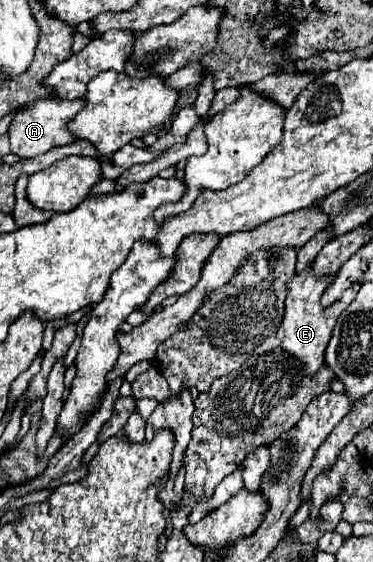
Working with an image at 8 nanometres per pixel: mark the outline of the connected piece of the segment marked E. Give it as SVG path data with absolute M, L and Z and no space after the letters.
M308 265L302 273L294 275L294 279L288 285L286 313L284 313L282 325L278 329L278 339L282 341L282 349L286 349L290 355L294 355L304 365L304 375L314 375L324 365L324 351L332 337L336 319L356 297L356 287L354 287L342 295L342 301L336 301L334 305L330 305L330 309L322 309L320 297L330 281L332 281L330 277L314 277L310 271L310 265Z

